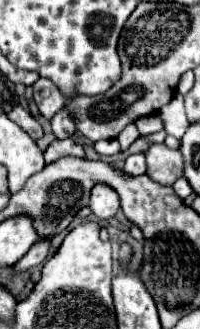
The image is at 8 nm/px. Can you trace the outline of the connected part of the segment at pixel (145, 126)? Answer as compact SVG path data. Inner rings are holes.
M147 115L143 119L137 119L135 121L135 127L139 129L141 135L151 135L155 131L161 131L163 129L163 123L161 123L161 119L157 115Z

